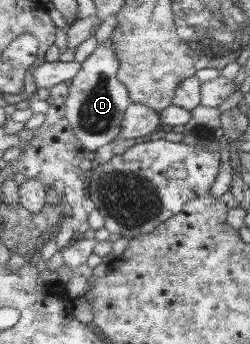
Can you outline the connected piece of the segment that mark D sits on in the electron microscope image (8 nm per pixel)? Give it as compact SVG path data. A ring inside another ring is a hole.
M109 38L82 64L80 73L74 77L69 87L66 117L75 129L75 134L85 145L85 149L94 153L102 145L120 137L124 114L133 103L128 88L117 77L119 69L120 60L114 51L114 41Z

